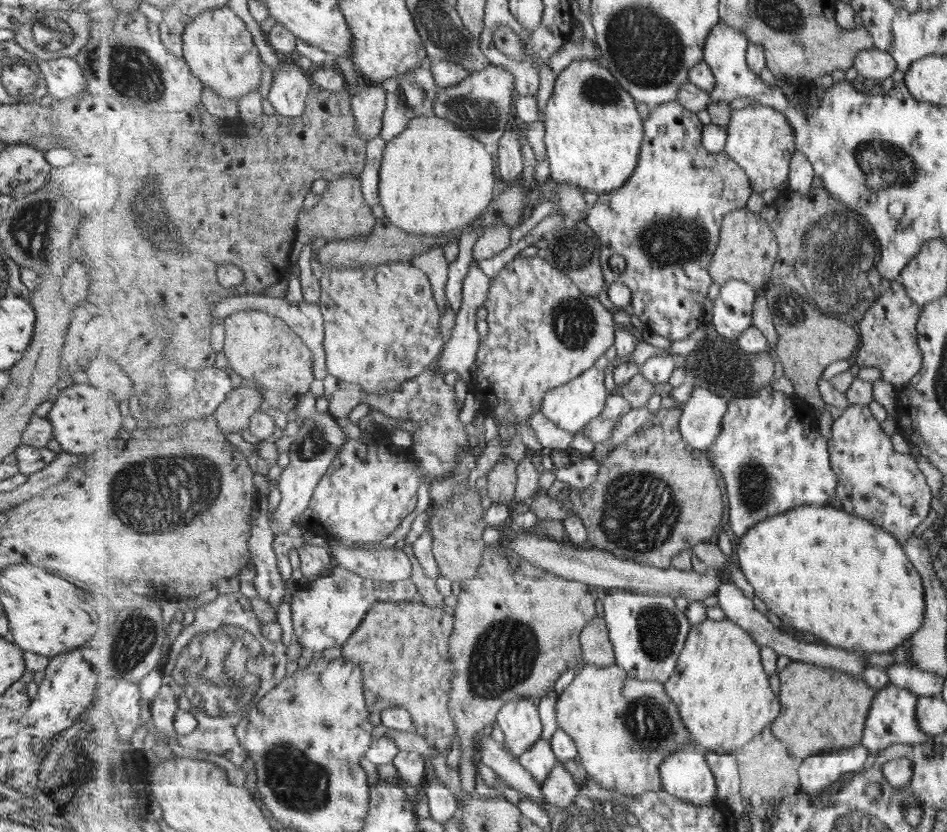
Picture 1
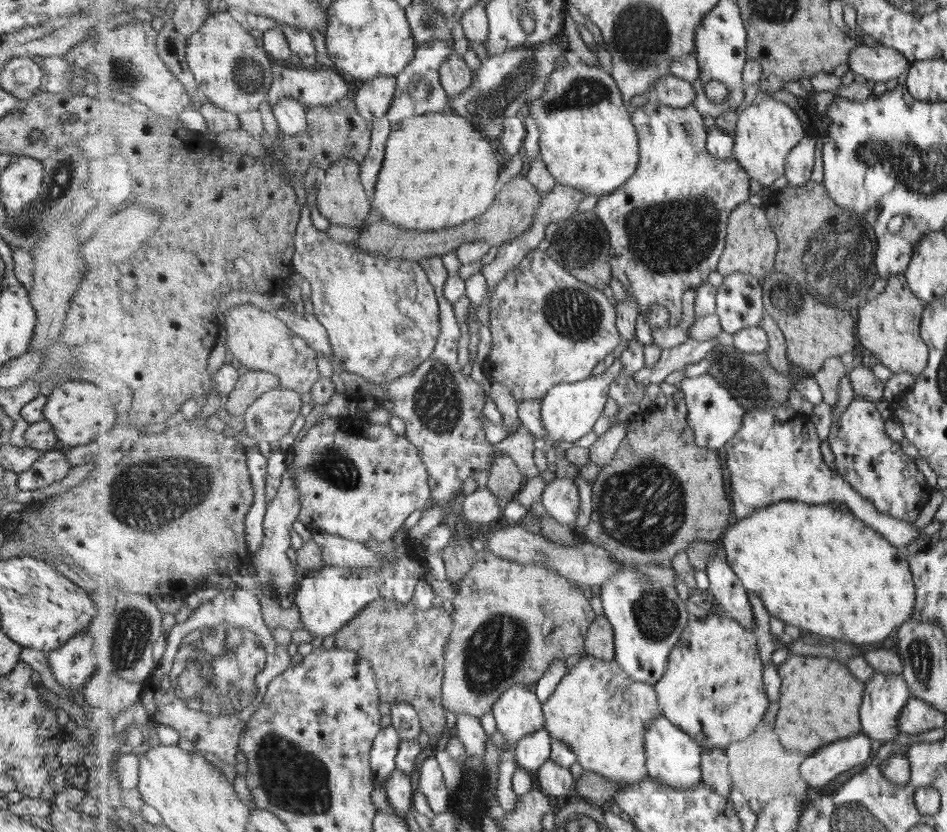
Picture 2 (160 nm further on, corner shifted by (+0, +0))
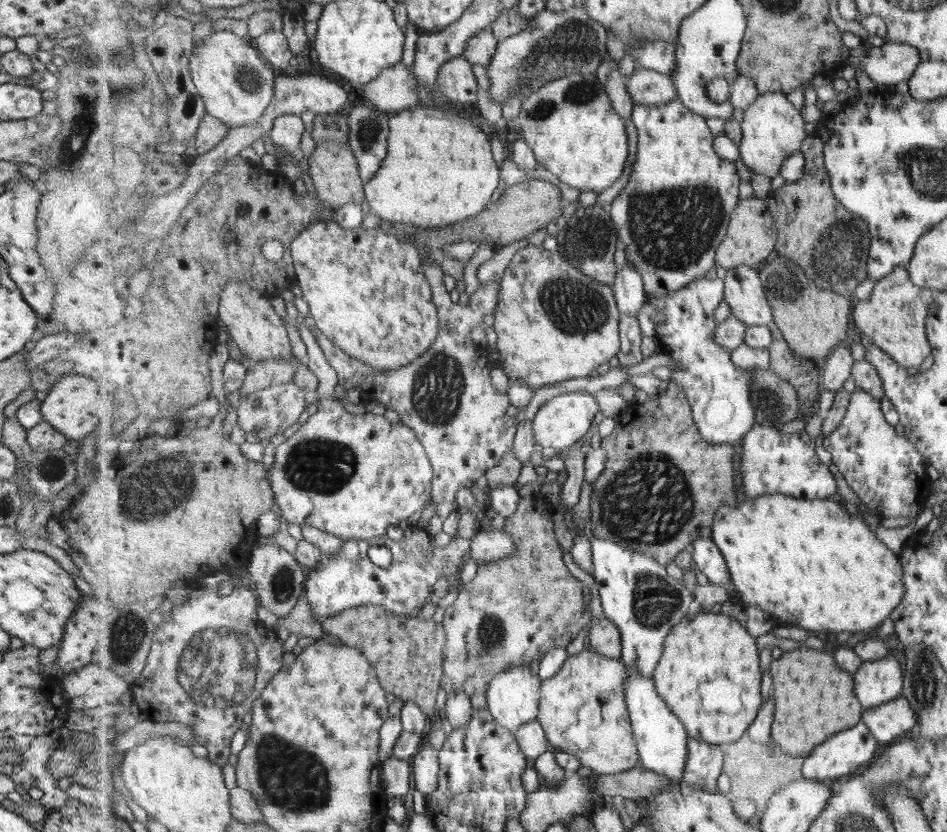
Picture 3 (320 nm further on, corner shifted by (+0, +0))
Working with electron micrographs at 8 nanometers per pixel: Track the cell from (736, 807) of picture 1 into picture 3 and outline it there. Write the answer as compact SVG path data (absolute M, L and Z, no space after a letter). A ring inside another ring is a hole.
M689 738L688 761L685 769L686 784L718 792L718 781L723 774L724 746Z

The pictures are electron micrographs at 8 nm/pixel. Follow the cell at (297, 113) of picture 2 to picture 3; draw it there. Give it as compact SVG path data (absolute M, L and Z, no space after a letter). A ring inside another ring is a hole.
M284 114L275 119L274 127L269 132L273 144L280 146L289 154L301 146L305 132L303 120L296 114Z

